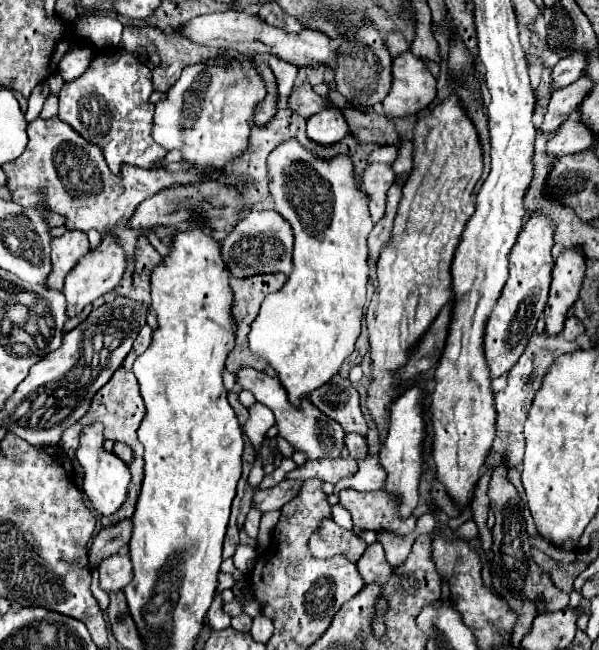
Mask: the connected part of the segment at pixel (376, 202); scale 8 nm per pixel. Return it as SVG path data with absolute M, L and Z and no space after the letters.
M368 164L362 176L362 188L370 194L370 216L374 224L384 218L386 194L394 182L396 174L388 164Z

